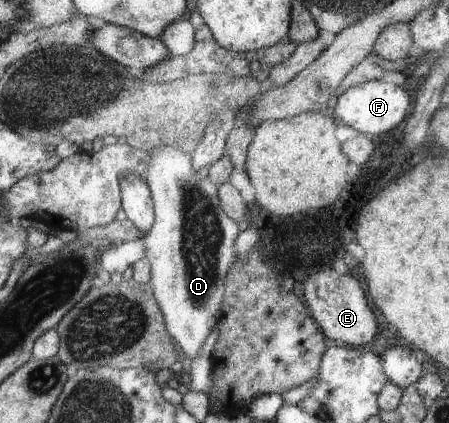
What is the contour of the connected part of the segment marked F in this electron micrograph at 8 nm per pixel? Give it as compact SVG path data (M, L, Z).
M372 80L340 95L333 111L333 115L353 132L378 136L395 129L399 123L403 123L413 113L413 103L411 103L409 93L401 85Z

